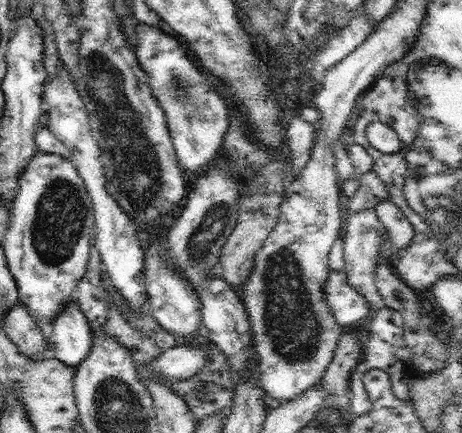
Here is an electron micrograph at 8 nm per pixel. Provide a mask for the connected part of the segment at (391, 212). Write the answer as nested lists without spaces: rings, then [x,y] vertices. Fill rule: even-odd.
[[[389,198],[384,199],[372,208],[380,222],[384,224],[390,239],[392,239],[392,252],[398,253],[412,245],[414,239],[414,228],[408,218],[404,217],[401,210]]]

